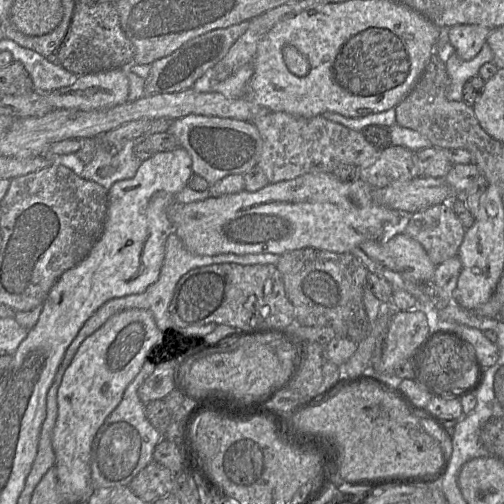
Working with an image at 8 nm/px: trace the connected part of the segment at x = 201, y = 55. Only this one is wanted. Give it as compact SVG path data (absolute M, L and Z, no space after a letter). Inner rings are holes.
M244 21L227 28L216 29L193 38L172 54L156 60L150 65L150 71L145 78L147 95L175 93L197 87L228 53L232 45L245 33L250 21Z

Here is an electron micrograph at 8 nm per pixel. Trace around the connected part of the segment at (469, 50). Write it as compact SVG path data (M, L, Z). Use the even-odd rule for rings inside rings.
M463 24L449 28L448 37L451 52L462 60L473 59L486 44L490 28L476 25Z

